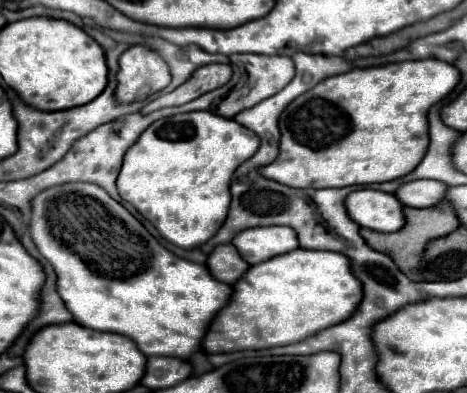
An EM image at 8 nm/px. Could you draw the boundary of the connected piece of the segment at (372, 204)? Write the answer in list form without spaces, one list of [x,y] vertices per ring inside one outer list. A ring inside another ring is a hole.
[[[362,188],[348,194],[346,210],[358,226],[376,232],[396,232],[404,226],[402,202],[394,194]]]

